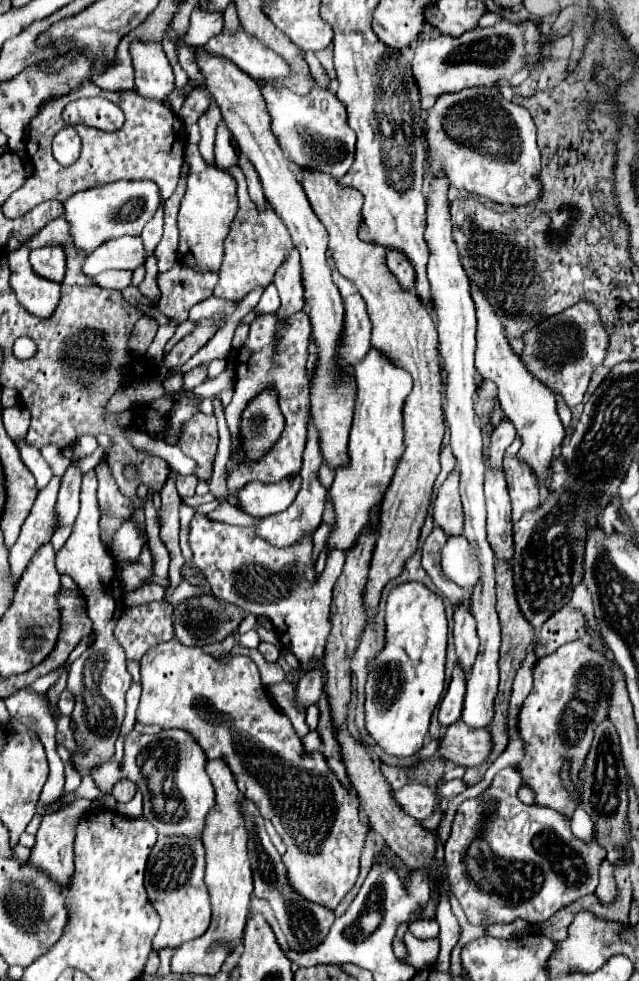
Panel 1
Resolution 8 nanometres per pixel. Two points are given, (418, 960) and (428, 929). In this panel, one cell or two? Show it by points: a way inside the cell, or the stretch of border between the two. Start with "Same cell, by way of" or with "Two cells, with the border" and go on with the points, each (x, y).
Two cells, with the border (409, 930), (414, 935), (414, 938), (417, 939), (438, 939)

